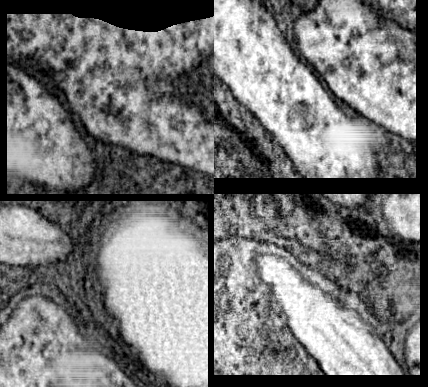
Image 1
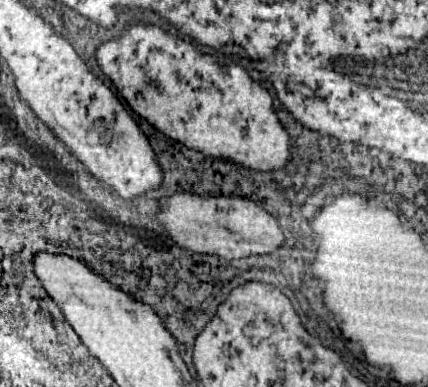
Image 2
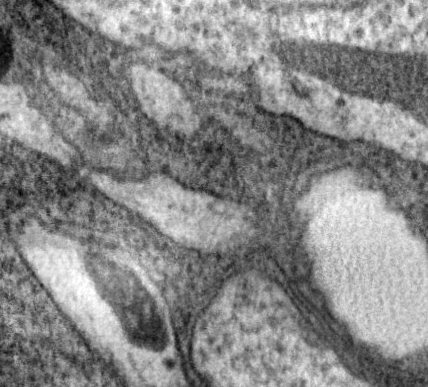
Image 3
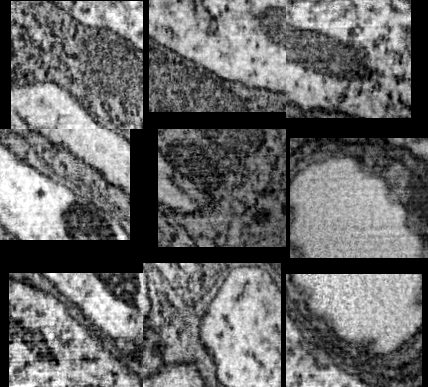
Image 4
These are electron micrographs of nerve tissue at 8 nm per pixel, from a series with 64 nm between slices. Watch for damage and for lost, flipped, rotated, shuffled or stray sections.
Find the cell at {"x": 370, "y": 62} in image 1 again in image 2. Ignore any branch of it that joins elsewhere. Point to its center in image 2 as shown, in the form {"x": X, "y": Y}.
{"x": 214, "y": 109}

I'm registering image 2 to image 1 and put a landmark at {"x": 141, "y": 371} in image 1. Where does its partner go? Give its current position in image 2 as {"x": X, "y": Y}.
{"x": 361, "y": 364}

